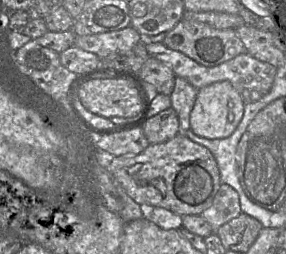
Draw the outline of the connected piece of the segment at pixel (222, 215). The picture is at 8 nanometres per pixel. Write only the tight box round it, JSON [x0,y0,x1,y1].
[201,184,241,231]

